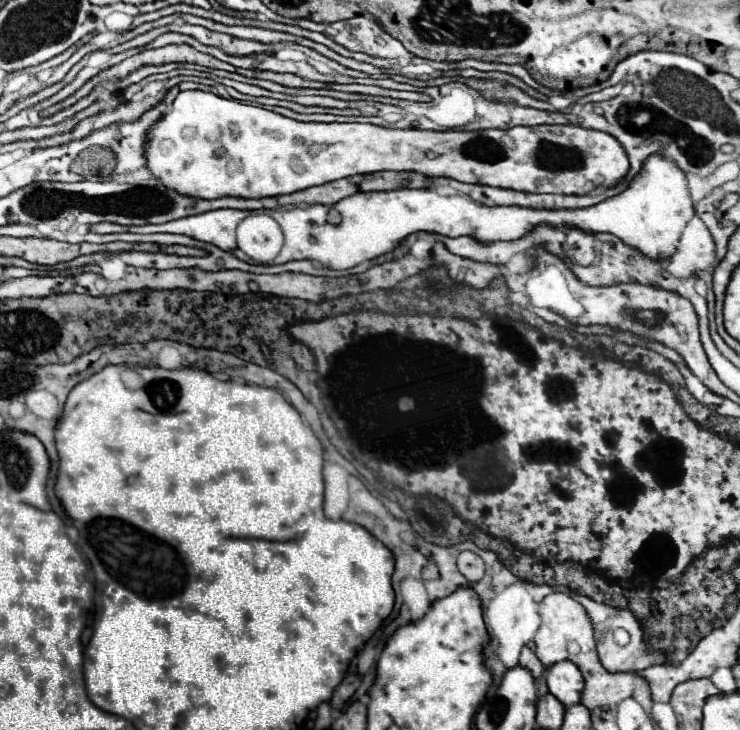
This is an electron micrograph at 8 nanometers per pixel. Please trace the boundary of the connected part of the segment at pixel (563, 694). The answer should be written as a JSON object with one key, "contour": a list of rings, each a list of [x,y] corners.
{"contour":[[[563,660],[547,668],[545,678],[547,678],[549,692],[555,694],[555,698],[559,698],[565,706],[579,704],[585,680],[581,670],[571,660]]]}

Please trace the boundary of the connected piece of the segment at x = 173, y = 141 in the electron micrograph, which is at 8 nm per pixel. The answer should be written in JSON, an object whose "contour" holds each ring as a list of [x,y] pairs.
{"contour":[[[185,90],[179,92],[177,98],[171,104],[171,110],[163,114],[147,132],[147,142],[145,142],[145,160],[149,172],[163,182],[169,190],[177,190],[183,196],[193,196],[193,198],[205,198],[205,200],[215,200],[223,196],[237,196],[237,198],[267,198],[267,196],[281,196],[281,194],[293,194],[311,186],[321,186],[339,178],[347,176],[357,176],[357,174],[373,174],[373,172],[383,172],[383,170],[415,170],[425,176],[445,176],[453,178],[459,182],[471,182],[471,184],[485,184],[485,186],[497,186],[497,188],[511,188],[511,190],[521,190],[521,192],[547,192],[547,194],[589,194],[595,186],[615,186],[627,170],[627,154],[623,154],[623,146],[615,142],[609,134],[603,134],[599,130],[587,130],[581,126],[533,126],[533,128],[511,128],[511,130],[475,130],[475,132],[465,132],[465,130],[445,130],[445,132],[431,132],[431,130],[397,130],[397,128],[383,128],[383,126],[373,126],[373,124],[359,124],[359,122],[297,122],[291,118],[285,118],[277,112],[271,112],[263,106],[253,106],[253,104],[243,104],[239,100],[231,98],[221,98],[213,92],[203,92],[203,90]]]}

